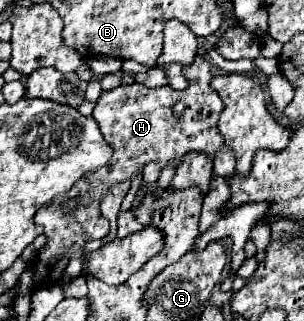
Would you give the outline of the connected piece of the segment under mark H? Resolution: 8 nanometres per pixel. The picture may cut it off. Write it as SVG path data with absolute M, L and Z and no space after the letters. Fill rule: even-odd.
M195 55L195 61L183 67L183 77L189 81L189 87L183 91L175 91L169 85L151 89L141 83L101 91L93 109L93 117L99 123L105 141L115 149L115 157L107 163L107 167L91 173L91 177L83 177L83 181L73 185L71 193L67 193L67 199L81 197L75 213L59 213L59 197L35 213L35 223L45 227L43 235L47 237L47 243L37 251L37 255L33 255L29 263L33 271L31 293L39 287L59 285L71 255L83 249L87 241L103 239L107 235L109 221L101 215L99 205L103 193L113 185L131 181L147 163L159 163L161 167L167 167L175 161L175 165L181 165L181 157L191 151L203 153L209 159L215 159L215 155L221 151L223 137L219 137L217 119L225 105L211 87L211 63L205 61L205 57Z

